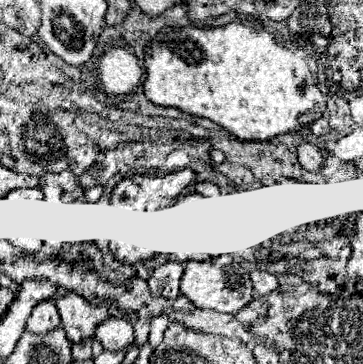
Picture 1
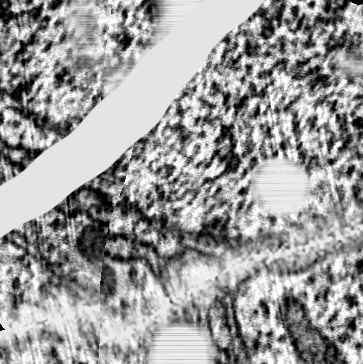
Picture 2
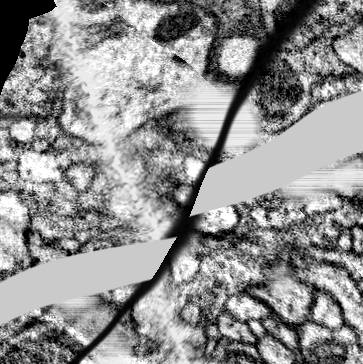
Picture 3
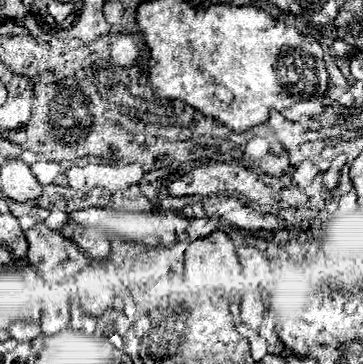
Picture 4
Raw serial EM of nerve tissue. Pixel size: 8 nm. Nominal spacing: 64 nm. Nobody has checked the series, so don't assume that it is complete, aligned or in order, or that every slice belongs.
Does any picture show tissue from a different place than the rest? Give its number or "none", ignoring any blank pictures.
2

